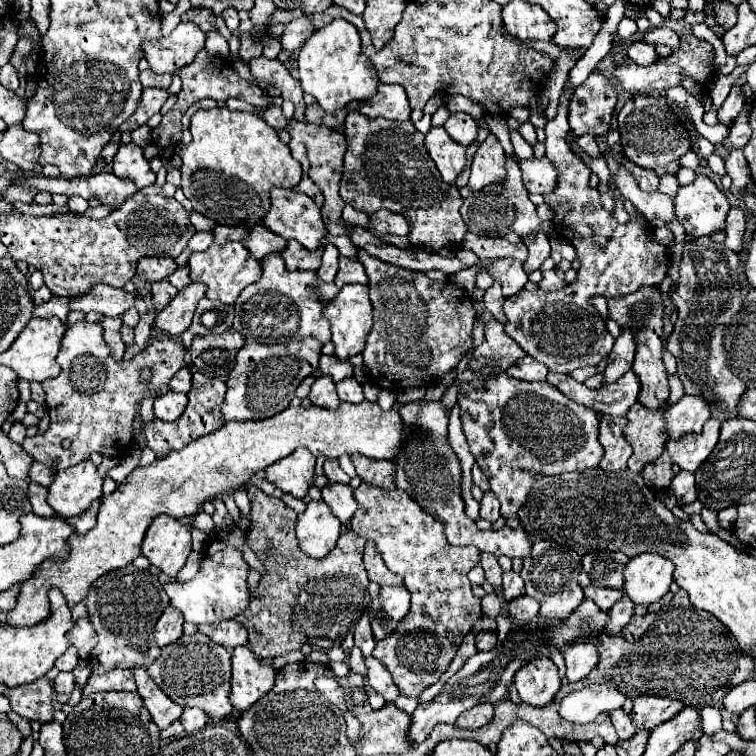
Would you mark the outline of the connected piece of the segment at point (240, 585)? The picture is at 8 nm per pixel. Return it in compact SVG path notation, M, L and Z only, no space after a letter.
M213 535L207 541L205 555L203 555L197 575L191 581L185 581L185 583L169 581L163 587L171 599L171 605L185 615L185 621L191 621L197 625L217 623L217 621L233 619L239 613L243 613L243 609L247 609L247 601L249 601L247 573L249 573L249 567L245 563L241 551L237 547L233 547L229 541Z

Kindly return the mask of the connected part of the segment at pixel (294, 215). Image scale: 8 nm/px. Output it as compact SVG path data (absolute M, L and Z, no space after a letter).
M279 187L271 189L271 209L263 217L263 225L285 239L297 239L311 251L327 233L319 205L311 197Z

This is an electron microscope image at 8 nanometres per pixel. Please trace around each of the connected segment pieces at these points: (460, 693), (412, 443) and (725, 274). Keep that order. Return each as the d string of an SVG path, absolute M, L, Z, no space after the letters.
M585 599L579 609L567 619L567 621L545 621L543 617L535 617L527 623L515 621L511 617L497 617L497 647L489 653L477 653L467 659L467 663L445 681L443 691L433 697L429 703L419 703L415 713L411 715L411 727L409 737L413 745L419 745L427 739L431 729L437 723L455 723L457 717L479 705L479 703L497 703L505 697L509 683L513 683L513 675L517 669L521 669L527 661L535 657L549 655L551 649L563 651L567 645L575 641L587 641L593 633L603 633L603 625L607 623L607 613L597 609L597 605L591 599Z
M439 401L423 403L407 403L401 405L399 409L403 423L413 425L423 431L423 435L415 433L403 447L401 455L395 459L397 463L397 473L395 473L395 483L399 489L407 491L421 507L425 513L435 517L447 535L447 541L451 545L475 545L479 551L493 553L495 557L507 555L507 557L519 557L525 559L531 553L533 543L529 541L529 535L523 527L501 527L499 531L483 531L475 525L473 519L469 519L463 509L463 499L461 497L461 473L459 473L459 463L455 461L455 453L447 441L447 421L449 413Z
M699 237L685 245L679 265L679 281L671 293L671 299L677 307L677 321L671 337L667 339L669 353L677 359L677 375L685 387L687 395L699 395L703 397L711 407L711 417L717 421L727 421L739 417L737 403L747 391L745 383L729 369L727 365L727 349L723 345L723 335L727 329L727 323L733 321L733 317L741 309L741 283L739 283L739 257L735 251L727 249L723 243L715 243L709 237Z

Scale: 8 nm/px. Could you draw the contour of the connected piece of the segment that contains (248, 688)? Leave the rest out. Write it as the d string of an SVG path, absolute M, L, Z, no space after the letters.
M249 647L233 649L233 677L231 677L231 703L237 711L249 709L257 699L271 691L275 669L263 667Z

